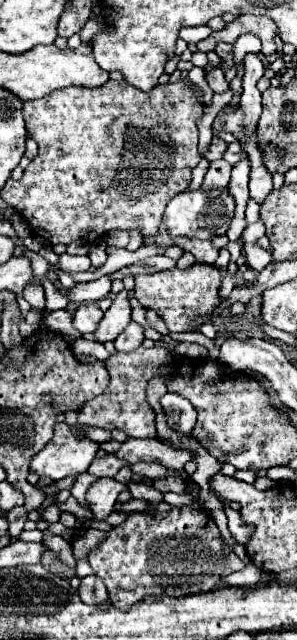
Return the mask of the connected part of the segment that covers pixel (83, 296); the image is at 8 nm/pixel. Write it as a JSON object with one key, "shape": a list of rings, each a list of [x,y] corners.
{"shape":[[[103,275],[97,281],[91,283],[77,283],[71,291],[69,291],[69,299],[71,301],[99,301],[103,297],[107,297],[111,291],[111,275]]]}

